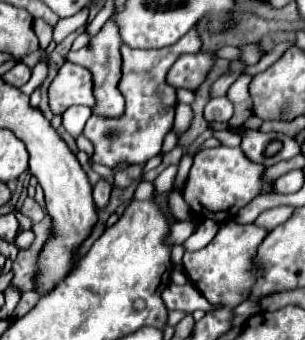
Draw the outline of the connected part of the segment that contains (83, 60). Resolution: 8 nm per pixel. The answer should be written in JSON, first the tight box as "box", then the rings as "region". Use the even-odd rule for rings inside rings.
{"box":[67,18,124,116],"region":[[[112,18],[106,22],[106,26],[88,42],[88,48],[82,48],[78,52],[69,52],[67,61],[74,64],[82,64],[86,66],[92,74],[94,74],[94,96],[96,96],[96,106],[94,106],[94,114],[100,116],[120,116],[124,112],[124,98],[118,92],[118,80],[120,80],[120,46],[122,40],[118,36],[118,28],[112,22]]]}

